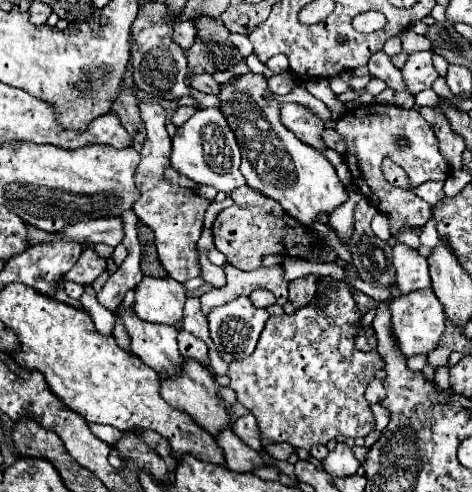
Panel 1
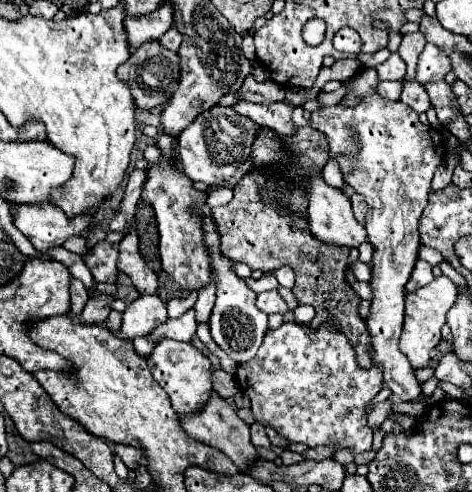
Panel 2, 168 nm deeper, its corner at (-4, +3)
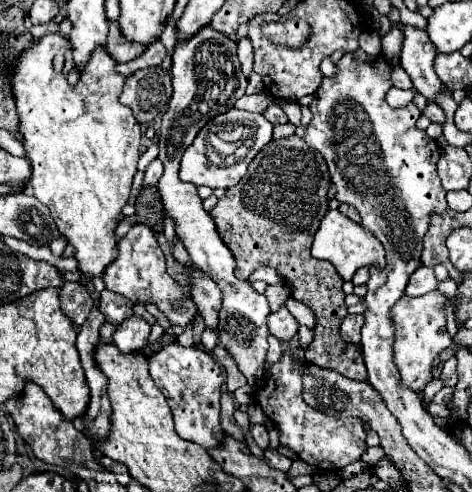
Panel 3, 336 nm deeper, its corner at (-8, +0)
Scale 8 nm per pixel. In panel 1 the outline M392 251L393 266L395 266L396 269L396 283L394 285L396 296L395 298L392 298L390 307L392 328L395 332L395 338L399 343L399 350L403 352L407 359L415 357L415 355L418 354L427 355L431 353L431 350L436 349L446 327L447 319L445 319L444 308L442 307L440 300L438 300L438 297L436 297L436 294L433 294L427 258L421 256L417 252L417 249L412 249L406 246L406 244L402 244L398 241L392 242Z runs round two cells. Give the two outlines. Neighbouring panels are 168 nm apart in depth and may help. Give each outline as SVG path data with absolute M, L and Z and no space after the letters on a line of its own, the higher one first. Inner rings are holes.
M398 241L392 242L393 266L396 269L396 294L404 295L431 287L427 258L421 256L417 249L412 249Z
M431 287L413 290L409 294L396 294L390 302L390 307L395 338L398 340L399 350L407 359L418 354L427 355L431 353L431 350L436 349L446 327L447 319L445 319L444 308L436 294L433 294Z

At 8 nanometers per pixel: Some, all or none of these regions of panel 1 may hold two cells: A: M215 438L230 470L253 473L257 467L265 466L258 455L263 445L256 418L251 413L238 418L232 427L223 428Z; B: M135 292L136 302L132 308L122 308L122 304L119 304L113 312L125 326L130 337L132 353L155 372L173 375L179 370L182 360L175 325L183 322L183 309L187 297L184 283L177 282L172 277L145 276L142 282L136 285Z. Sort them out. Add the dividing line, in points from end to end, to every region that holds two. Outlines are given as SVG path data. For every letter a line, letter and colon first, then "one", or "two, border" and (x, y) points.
A: two, border (231, 427), (232, 431), (241, 440), (257, 451)
B: two, border (133, 307), (132, 311), (142, 320), (174, 326)

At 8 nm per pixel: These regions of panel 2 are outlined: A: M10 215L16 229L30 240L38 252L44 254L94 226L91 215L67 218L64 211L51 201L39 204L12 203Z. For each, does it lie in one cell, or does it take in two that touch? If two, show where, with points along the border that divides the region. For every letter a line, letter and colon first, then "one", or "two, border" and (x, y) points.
A: one

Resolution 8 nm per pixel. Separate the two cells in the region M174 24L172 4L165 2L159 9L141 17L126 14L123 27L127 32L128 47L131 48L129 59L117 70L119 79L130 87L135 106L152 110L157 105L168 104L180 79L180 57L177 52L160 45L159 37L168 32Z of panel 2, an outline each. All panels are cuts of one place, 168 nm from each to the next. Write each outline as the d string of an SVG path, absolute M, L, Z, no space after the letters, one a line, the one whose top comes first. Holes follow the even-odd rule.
M165 2L159 9L141 17L126 14L123 27L127 32L128 47L131 52L149 40L159 40L174 24L172 4Z
M149 40L131 52L129 59L118 68L117 75L130 87L135 106L137 105L140 109L152 110L157 105L168 104L174 94L180 79L180 57L177 52L160 45L159 40Z

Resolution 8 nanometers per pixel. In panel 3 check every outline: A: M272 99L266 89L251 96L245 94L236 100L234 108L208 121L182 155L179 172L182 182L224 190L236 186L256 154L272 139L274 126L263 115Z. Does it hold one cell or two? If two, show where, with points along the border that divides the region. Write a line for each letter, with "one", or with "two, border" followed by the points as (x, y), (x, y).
A: two, border (234, 107), (248, 111), (262, 113)

